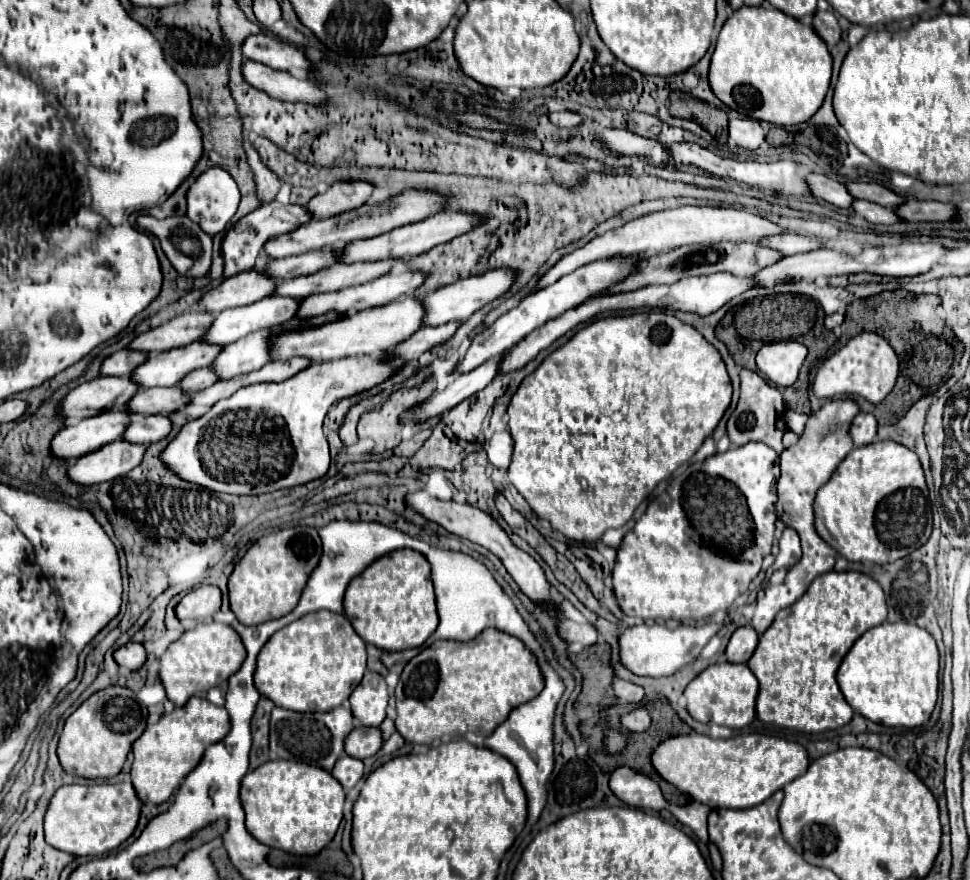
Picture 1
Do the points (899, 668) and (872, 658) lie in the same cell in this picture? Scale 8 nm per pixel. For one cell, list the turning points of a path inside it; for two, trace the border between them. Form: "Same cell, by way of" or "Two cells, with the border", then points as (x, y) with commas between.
Same cell, by way of (885, 666)

